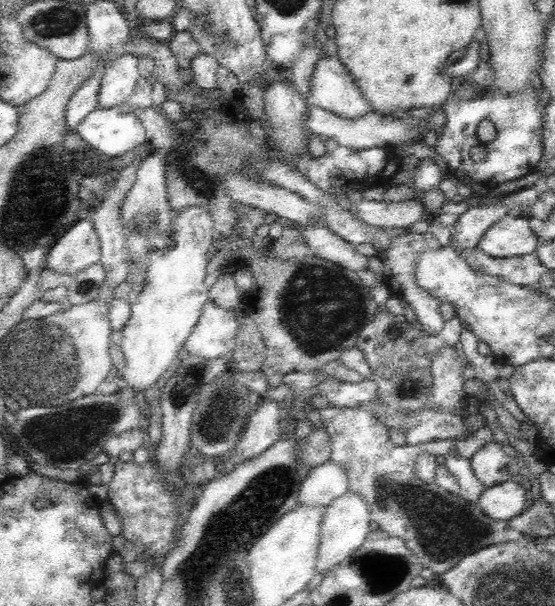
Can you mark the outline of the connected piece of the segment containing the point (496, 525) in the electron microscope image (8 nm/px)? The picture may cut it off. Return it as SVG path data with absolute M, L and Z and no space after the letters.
M330 406L319 412L331 440L330 461L346 472L350 492L358 494L366 502L370 520L376 522L386 534L401 538L420 559L423 567L431 568L436 574L444 574L467 554L506 541L506 521L487 517L479 503L471 504L440 488L435 482L420 480L416 474L418 456L428 453L445 457L460 446L458 440L395 446L390 441L389 429L379 423L368 409Z

